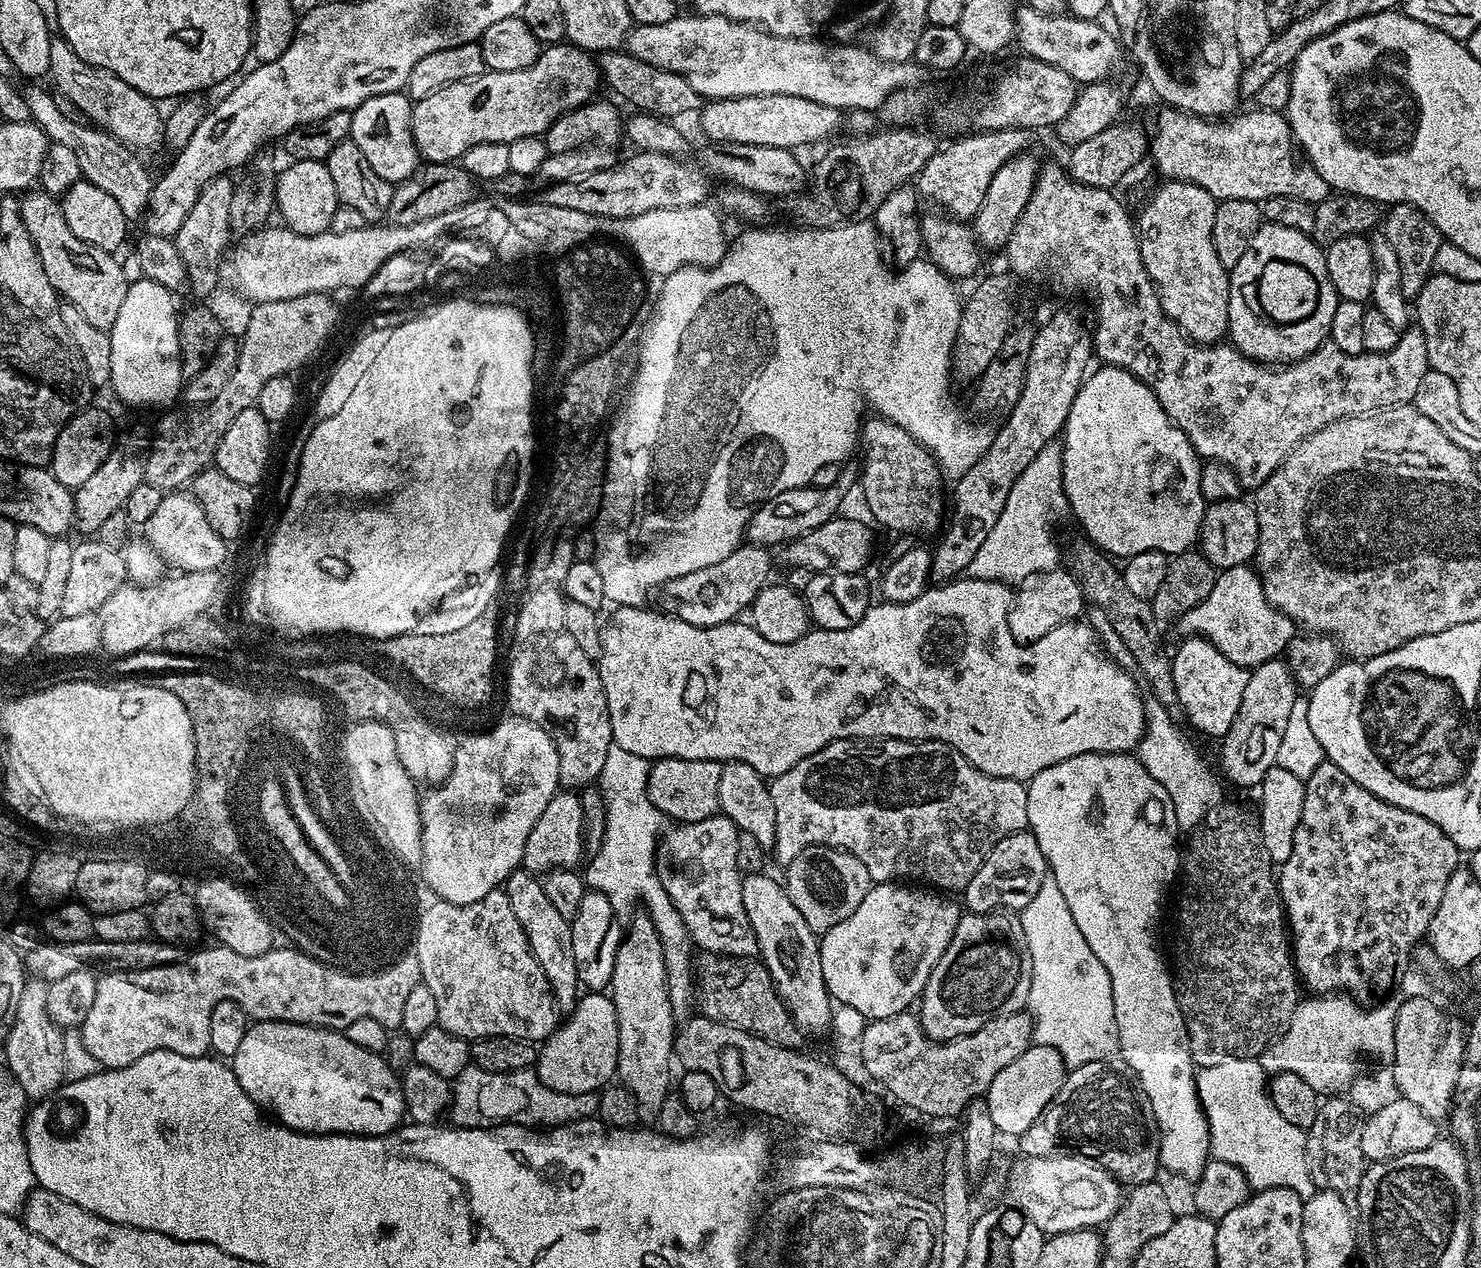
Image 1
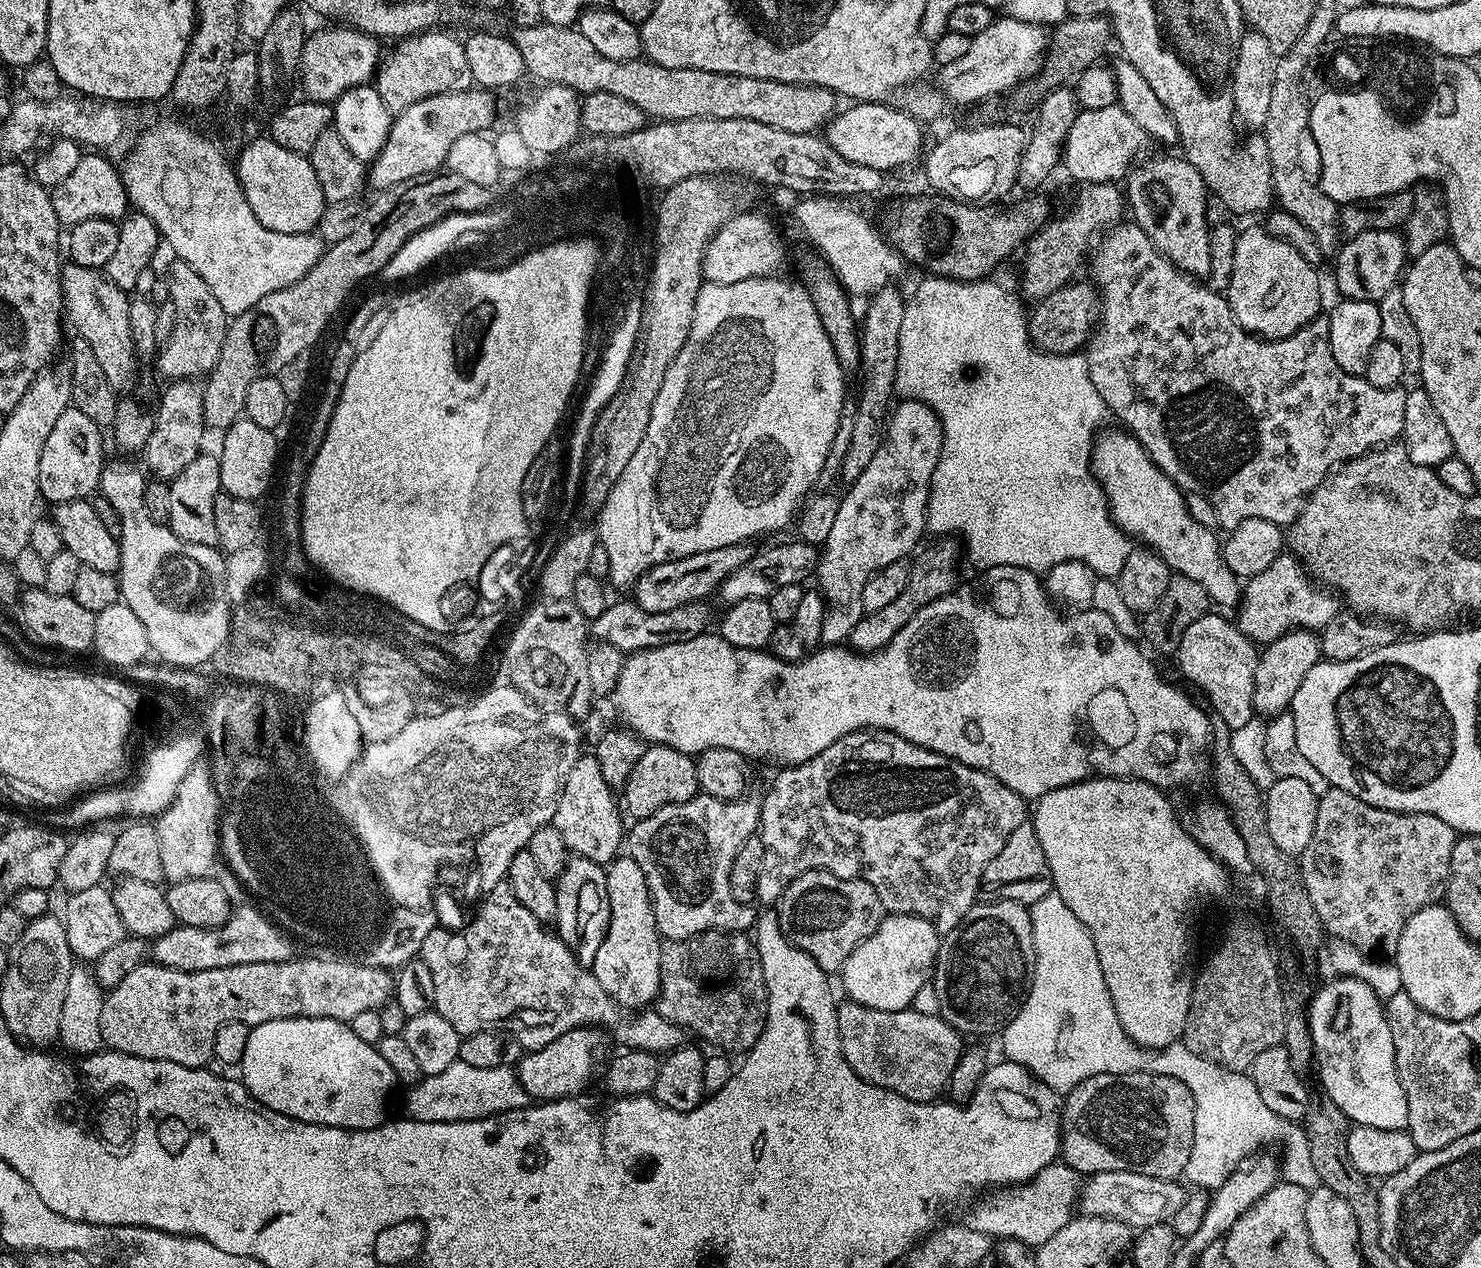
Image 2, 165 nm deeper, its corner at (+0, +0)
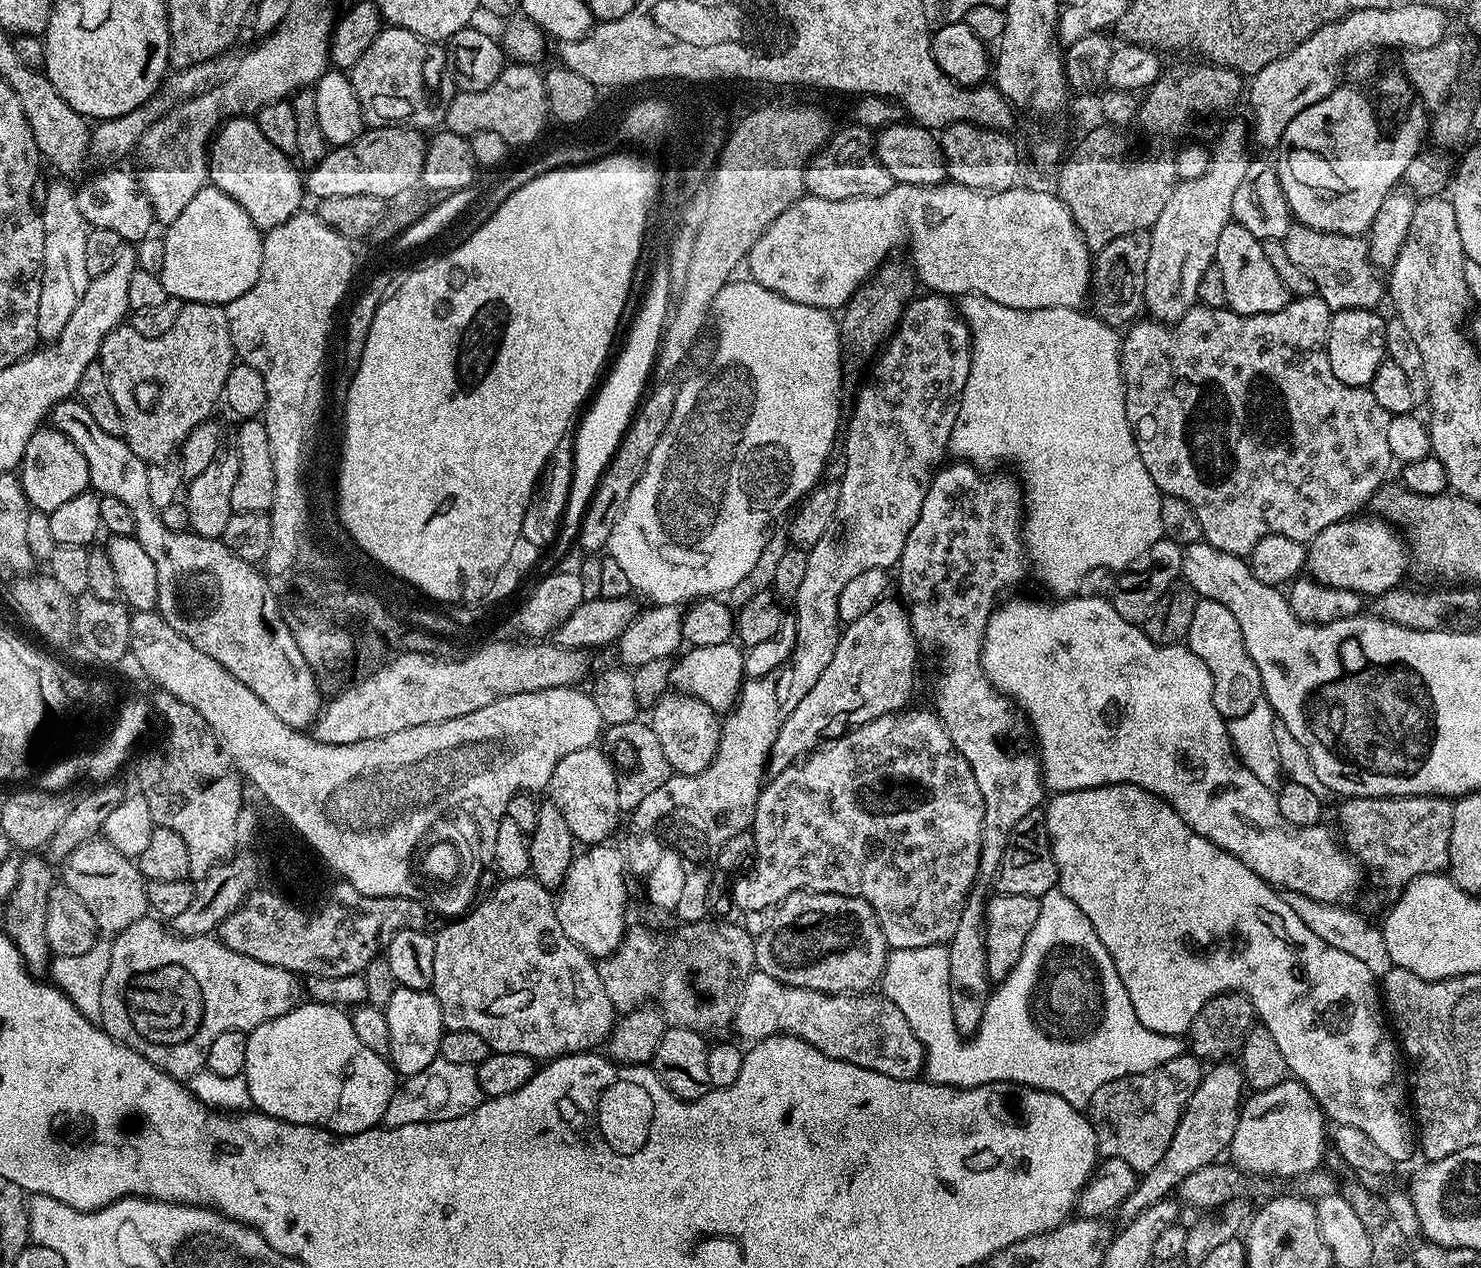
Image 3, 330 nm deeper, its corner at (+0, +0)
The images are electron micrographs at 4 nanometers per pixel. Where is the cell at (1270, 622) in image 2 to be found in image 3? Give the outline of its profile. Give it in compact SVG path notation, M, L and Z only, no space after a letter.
M1383 518L1360 519L1340 520L1336 524L1326 526L1326 530L1319 532L1313 540L1307 541L1306 572L1311 579L1317 580L1320 584L1342 590L1354 590L1362 597L1375 598L1382 595L1383 592L1390 591L1391 588L1401 587L1403 580L1400 579L1403 578L1404 571L1407 568L1409 571L1410 568L1410 548L1405 537L1387 520Z

